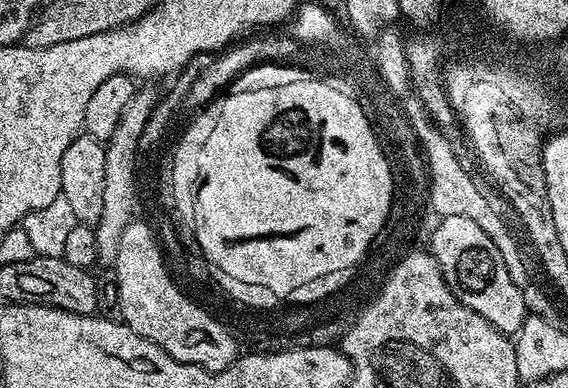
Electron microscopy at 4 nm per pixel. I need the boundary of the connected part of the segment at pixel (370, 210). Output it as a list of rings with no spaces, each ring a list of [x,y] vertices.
[[[307,78],[290,86],[281,86],[276,91],[230,94],[224,98],[224,116],[220,116],[220,124],[216,124],[216,132],[212,132],[212,140],[208,140],[204,156],[200,156],[200,196],[196,196],[194,228],[199,230],[201,243],[208,249],[211,262],[218,266],[222,276],[240,276],[240,280],[252,280],[252,284],[268,284],[268,288],[276,288],[276,292],[288,292],[288,288],[296,288],[300,280],[320,276],[320,272],[332,272],[332,268],[344,268],[344,264],[351,265],[363,252],[369,237],[379,228],[387,208],[387,192],[391,189],[390,166],[384,154],[378,154],[376,158],[377,146],[374,130],[370,122],[366,122],[360,103],[349,93],[334,90],[324,78]]]

